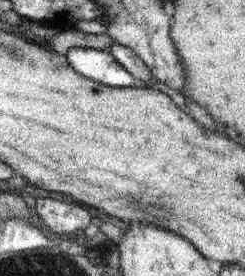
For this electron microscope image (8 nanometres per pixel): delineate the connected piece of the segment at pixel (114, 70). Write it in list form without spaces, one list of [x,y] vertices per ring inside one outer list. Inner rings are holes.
[[[85,47],[70,48],[66,59],[79,74],[99,84],[117,88],[136,86],[134,76],[111,56],[110,51]]]

